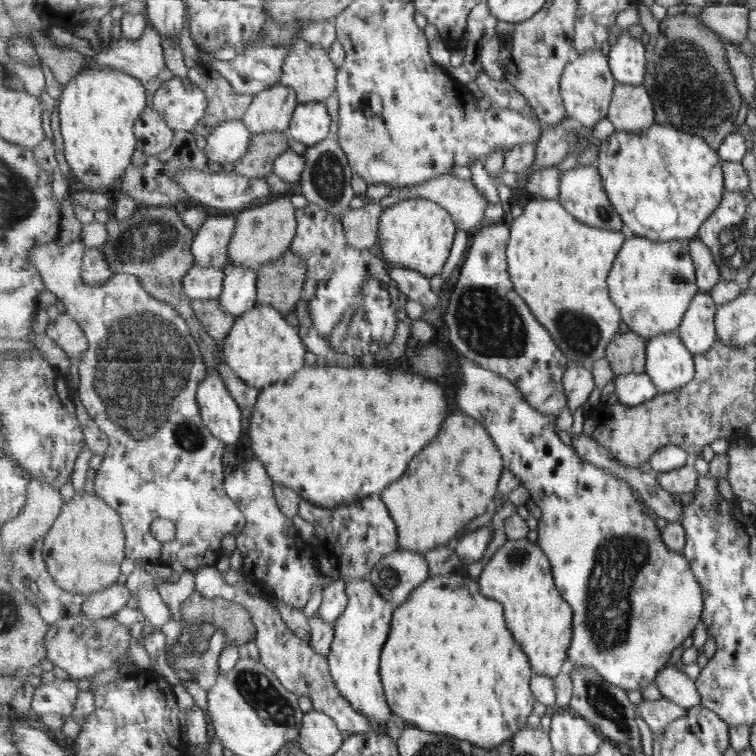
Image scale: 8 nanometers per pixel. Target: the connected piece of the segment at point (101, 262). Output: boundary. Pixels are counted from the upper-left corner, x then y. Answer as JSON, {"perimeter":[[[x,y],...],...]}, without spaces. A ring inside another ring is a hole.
{"perimeter":[[[89,247],[78,263],[79,278],[83,279],[89,287],[101,287],[105,285],[115,274],[111,264],[107,264],[105,254],[100,247]]]}

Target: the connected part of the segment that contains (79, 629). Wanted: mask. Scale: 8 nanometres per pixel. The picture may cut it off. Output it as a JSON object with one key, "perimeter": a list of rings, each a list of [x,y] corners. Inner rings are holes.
{"perimeter":[[[69,614],[63,620],[50,624],[45,634],[45,652],[47,661],[57,666],[73,679],[83,680],[94,674],[115,668],[118,670],[125,663],[127,648],[131,642],[131,630],[128,623],[118,622],[113,616],[92,620],[81,614]]]}

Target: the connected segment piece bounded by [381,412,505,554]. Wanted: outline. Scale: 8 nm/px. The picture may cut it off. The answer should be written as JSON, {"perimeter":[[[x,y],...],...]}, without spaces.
{"perimeter":[[[465,412],[449,416],[437,442],[413,458],[405,476],[381,494],[398,524],[400,549],[426,554],[455,540],[471,520],[487,512],[504,469],[504,455],[481,422]]]}

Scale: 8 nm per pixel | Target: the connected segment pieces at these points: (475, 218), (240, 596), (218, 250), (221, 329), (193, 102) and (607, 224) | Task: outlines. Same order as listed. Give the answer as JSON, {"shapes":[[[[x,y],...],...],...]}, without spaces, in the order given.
{"shapes":[[[[448,173],[420,185],[405,187],[403,190],[391,187],[389,194],[379,199],[379,206],[383,210],[387,210],[389,206],[393,206],[397,202],[415,197],[440,203],[441,206],[445,207],[445,210],[449,210],[449,214],[452,214],[459,230],[470,233],[477,231],[486,223],[485,210],[487,210],[488,198],[485,198],[484,193],[476,186],[472,179],[465,180]]],[[[227,584],[223,588],[223,592],[221,592],[221,596],[217,597],[239,602],[239,604],[243,604],[251,612],[257,627],[255,643],[259,648],[260,660],[279,677],[279,680],[289,692],[292,692],[299,698],[301,696],[310,697],[315,710],[331,716],[337,723],[337,726],[347,735],[352,733],[368,733],[369,731],[383,732],[383,734],[389,735],[387,733],[388,726],[383,728],[375,720],[371,720],[371,718],[363,716],[361,712],[357,712],[357,708],[341,694],[332,677],[328,658],[317,654],[313,650],[311,638],[309,640],[301,640],[295,636],[291,628],[281,620],[281,614],[279,614],[277,608],[272,603],[262,597],[250,595],[246,591],[244,584]]],[[[237,213],[224,216],[209,216],[193,239],[193,254],[196,264],[225,268],[229,260],[229,245],[236,232]]],[[[217,299],[194,300],[193,309],[202,326],[218,343],[222,343],[227,338],[237,320],[237,318],[222,310]]],[[[172,77],[154,92],[152,104],[176,131],[194,131],[207,114],[205,92],[189,78]]],[[[596,164],[578,165],[565,171],[561,178],[561,194],[558,200],[573,216],[587,226],[595,226],[603,230],[617,230],[617,232],[626,230],[621,215],[609,199],[603,177]]]]}

